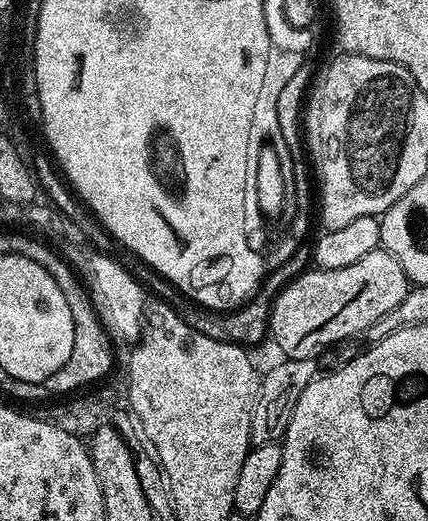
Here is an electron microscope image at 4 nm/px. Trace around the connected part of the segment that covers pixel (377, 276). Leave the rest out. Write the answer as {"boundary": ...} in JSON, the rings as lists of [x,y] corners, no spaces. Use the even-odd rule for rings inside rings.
{"boundary":[[[378,250],[359,258],[351,266],[339,270],[317,268],[306,270],[292,280],[277,296],[273,313],[269,315],[271,336],[283,348],[290,360],[312,360],[324,348],[353,336],[356,332],[369,332],[379,318],[403,302],[411,282],[405,276],[403,266],[384,250]]]}

